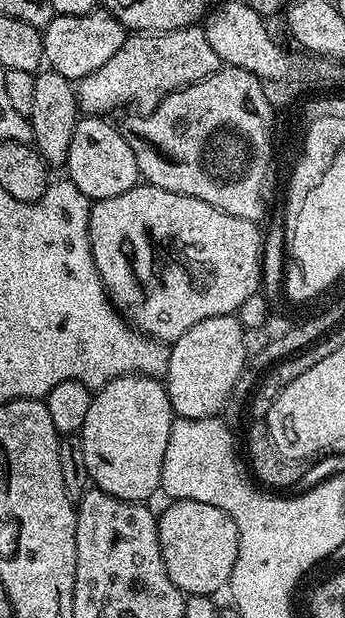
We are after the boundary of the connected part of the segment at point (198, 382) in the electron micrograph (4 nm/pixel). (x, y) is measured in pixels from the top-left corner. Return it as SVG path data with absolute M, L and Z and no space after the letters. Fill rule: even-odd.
M236 314L207 317L199 325L191 325L183 337L168 348L169 364L163 376L174 416L182 419L211 419L225 410L225 402L239 381L239 373L247 369L245 353L246 328Z

